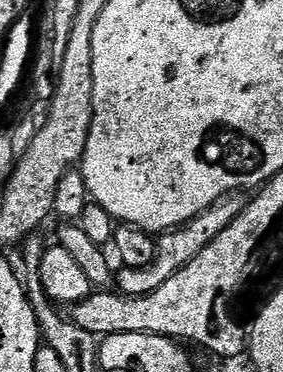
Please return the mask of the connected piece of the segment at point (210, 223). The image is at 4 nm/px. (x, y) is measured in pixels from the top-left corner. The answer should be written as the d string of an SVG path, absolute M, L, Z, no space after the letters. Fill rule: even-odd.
M242 193L229 194L226 198L219 200L217 204L210 206L205 212L201 212L193 220L189 220L182 228L168 230L158 235L155 244L155 258L151 261L150 266L132 270L123 268L120 269L120 274L118 271L118 293L125 294L129 298L136 298L161 288L161 284L165 284L165 280L169 280L169 276L173 276L181 268L185 268L185 264L189 264L189 260L193 260L193 256L197 256L197 252L201 252L209 244L213 244L213 240L217 240L217 236L221 236L221 232L225 232L225 228L229 228L229 224L233 224L233 220L237 220L237 216L241 216L247 203L248 199Z

